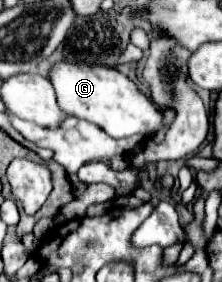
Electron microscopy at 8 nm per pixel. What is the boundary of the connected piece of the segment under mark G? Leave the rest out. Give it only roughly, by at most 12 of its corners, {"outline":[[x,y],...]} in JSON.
{"outline":[[61,62],[65,112],[113,138],[167,130],[163,112],[115,68]]}

